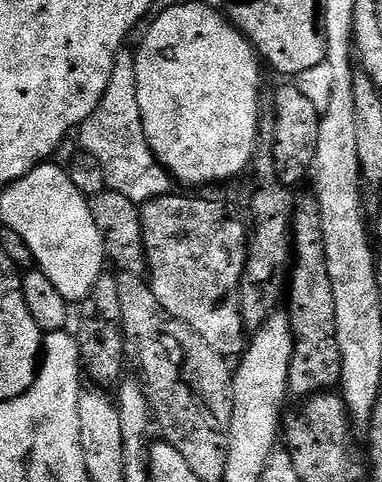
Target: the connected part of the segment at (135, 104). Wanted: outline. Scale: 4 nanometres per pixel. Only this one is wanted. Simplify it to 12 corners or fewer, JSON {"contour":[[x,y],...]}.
{"contour":[[134,53],[116,55],[104,95],[77,130],[106,188],[165,197],[136,99]]}

